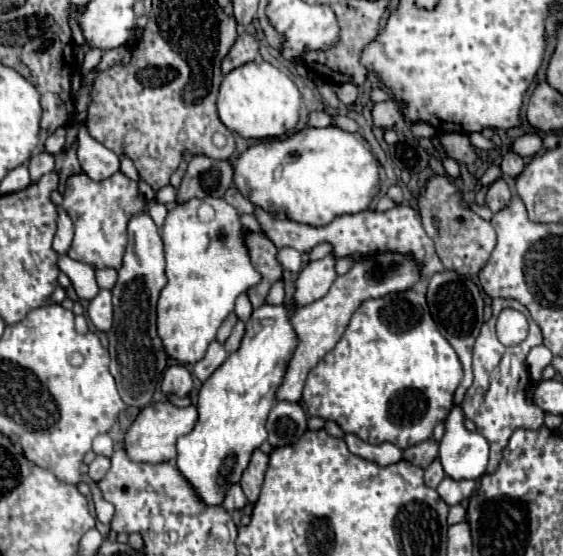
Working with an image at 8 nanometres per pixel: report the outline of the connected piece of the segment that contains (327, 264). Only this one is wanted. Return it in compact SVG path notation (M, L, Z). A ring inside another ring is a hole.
M331 253L319 261L311 261L299 273L293 301L297 305L309 305L309 303L321 299L329 291L331 283L337 279L335 263L337 263L337 259Z

